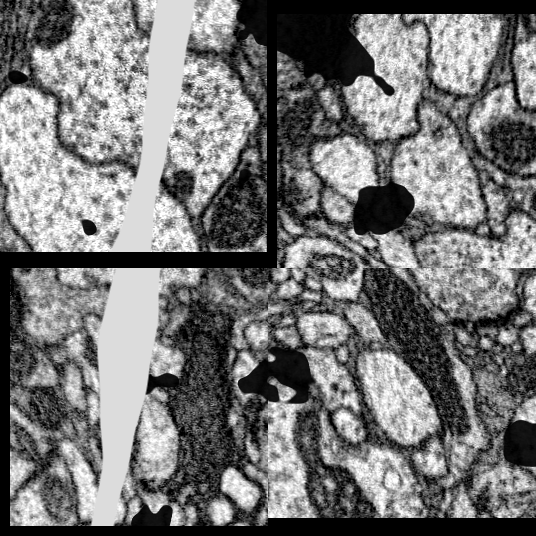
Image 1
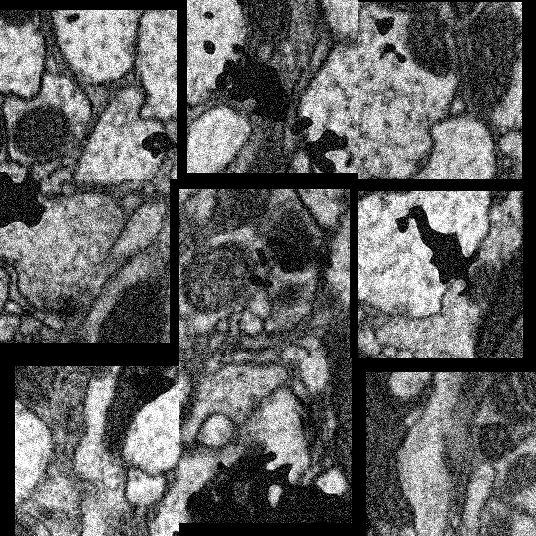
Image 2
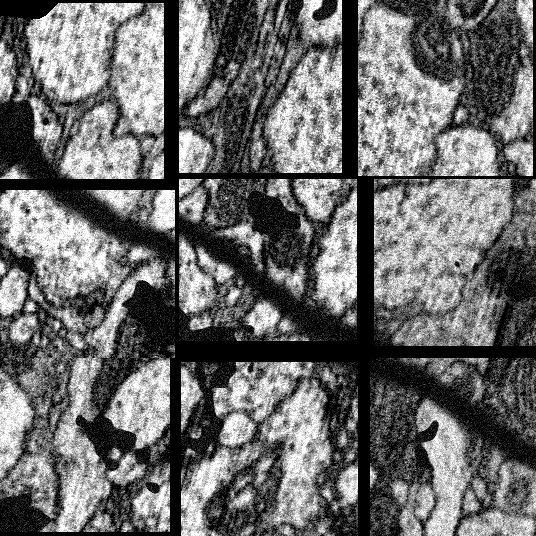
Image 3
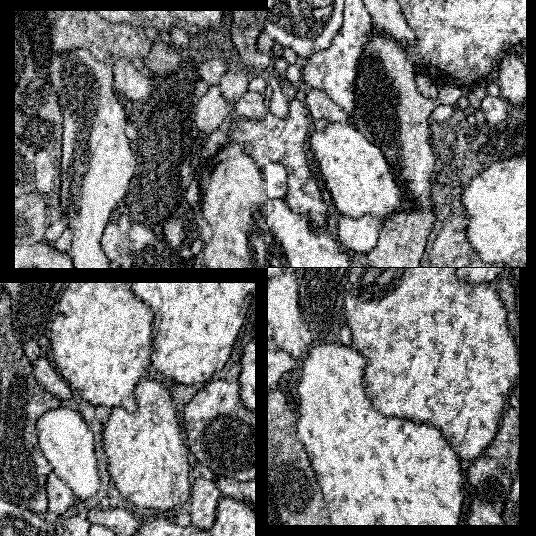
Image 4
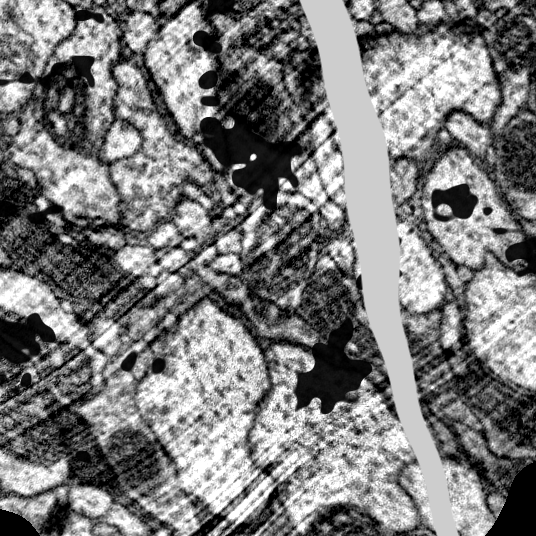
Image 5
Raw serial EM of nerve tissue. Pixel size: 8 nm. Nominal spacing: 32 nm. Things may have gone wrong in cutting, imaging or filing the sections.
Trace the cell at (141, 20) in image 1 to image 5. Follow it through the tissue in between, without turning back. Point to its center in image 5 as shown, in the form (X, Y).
(453, 487)

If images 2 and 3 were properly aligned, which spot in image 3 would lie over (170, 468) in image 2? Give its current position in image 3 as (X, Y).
(154, 442)

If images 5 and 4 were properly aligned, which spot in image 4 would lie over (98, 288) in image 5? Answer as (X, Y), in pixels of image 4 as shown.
(164, 121)

